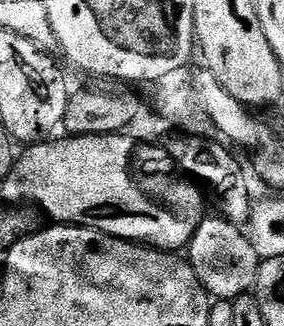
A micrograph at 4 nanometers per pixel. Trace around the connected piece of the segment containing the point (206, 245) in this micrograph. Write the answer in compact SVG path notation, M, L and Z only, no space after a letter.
M206 217L200 223L186 248L186 259L213 300L233 301L240 295L249 294L255 288L256 275L262 260L247 234L237 224L230 223L223 217L215 218Z

